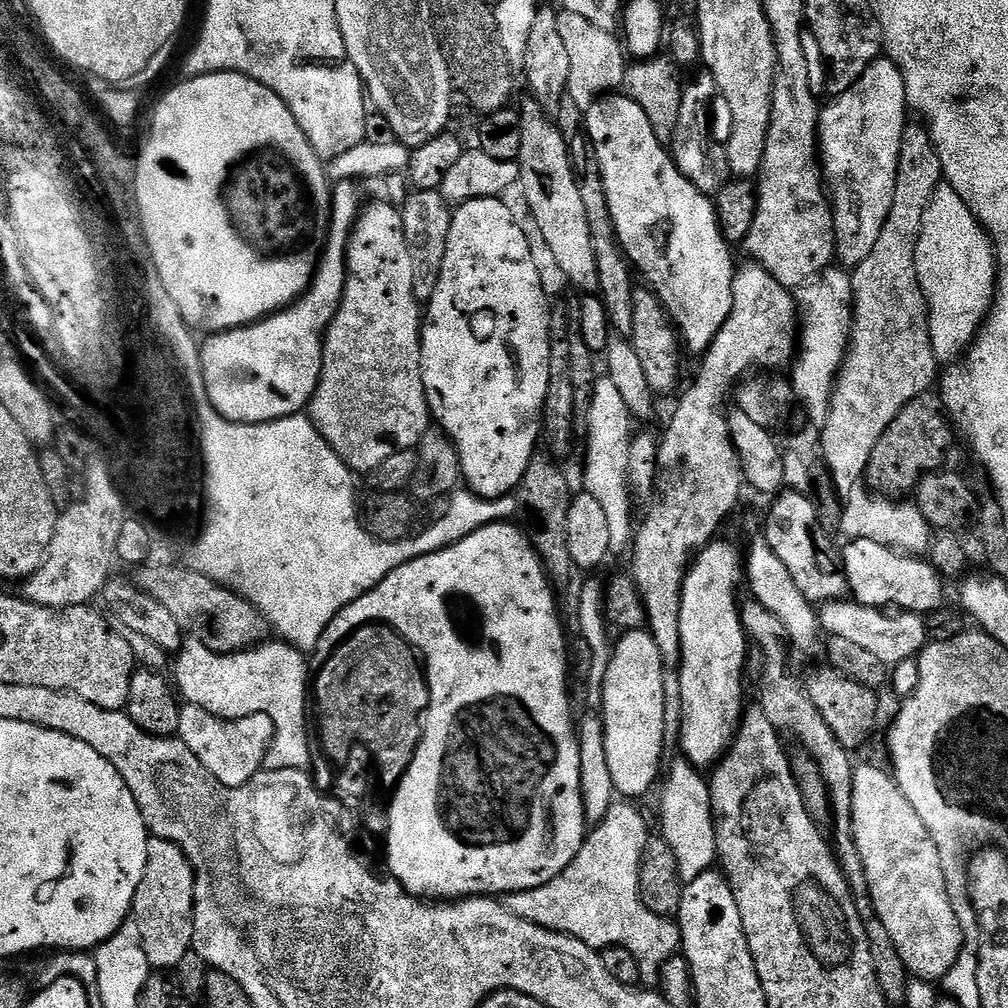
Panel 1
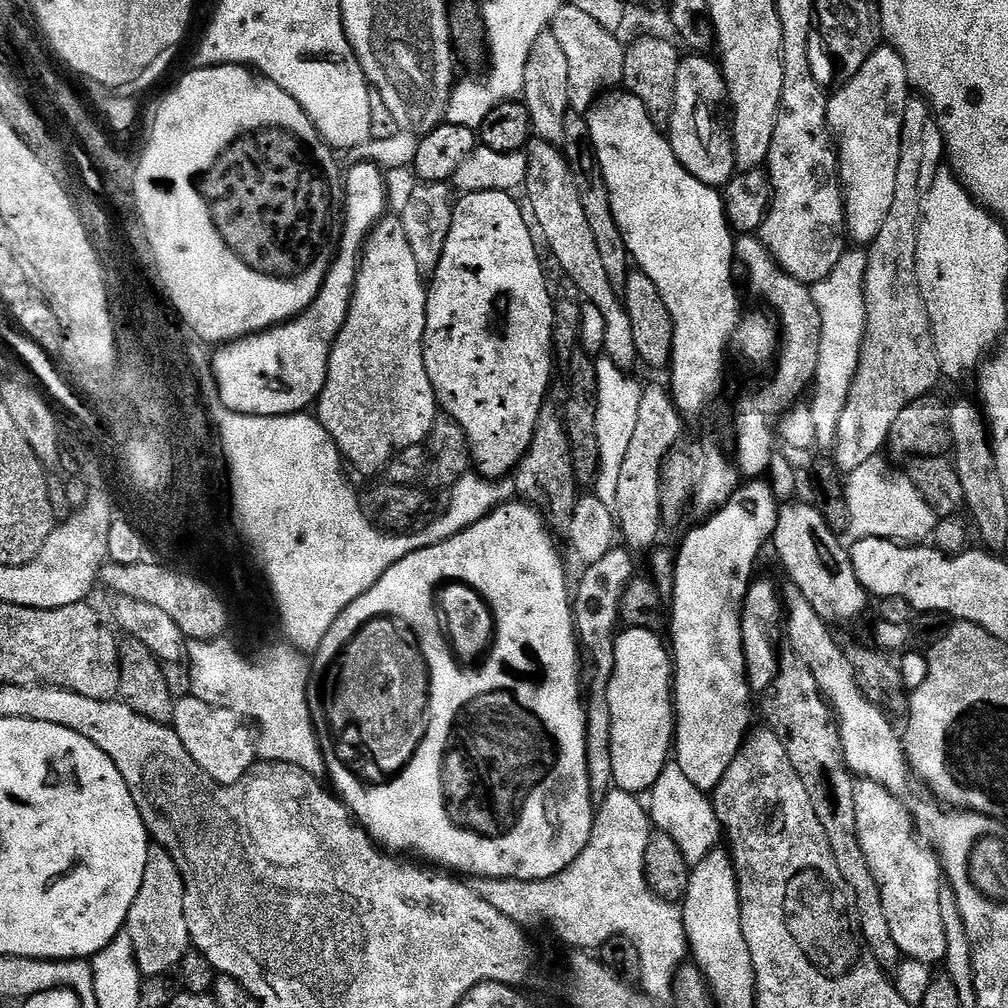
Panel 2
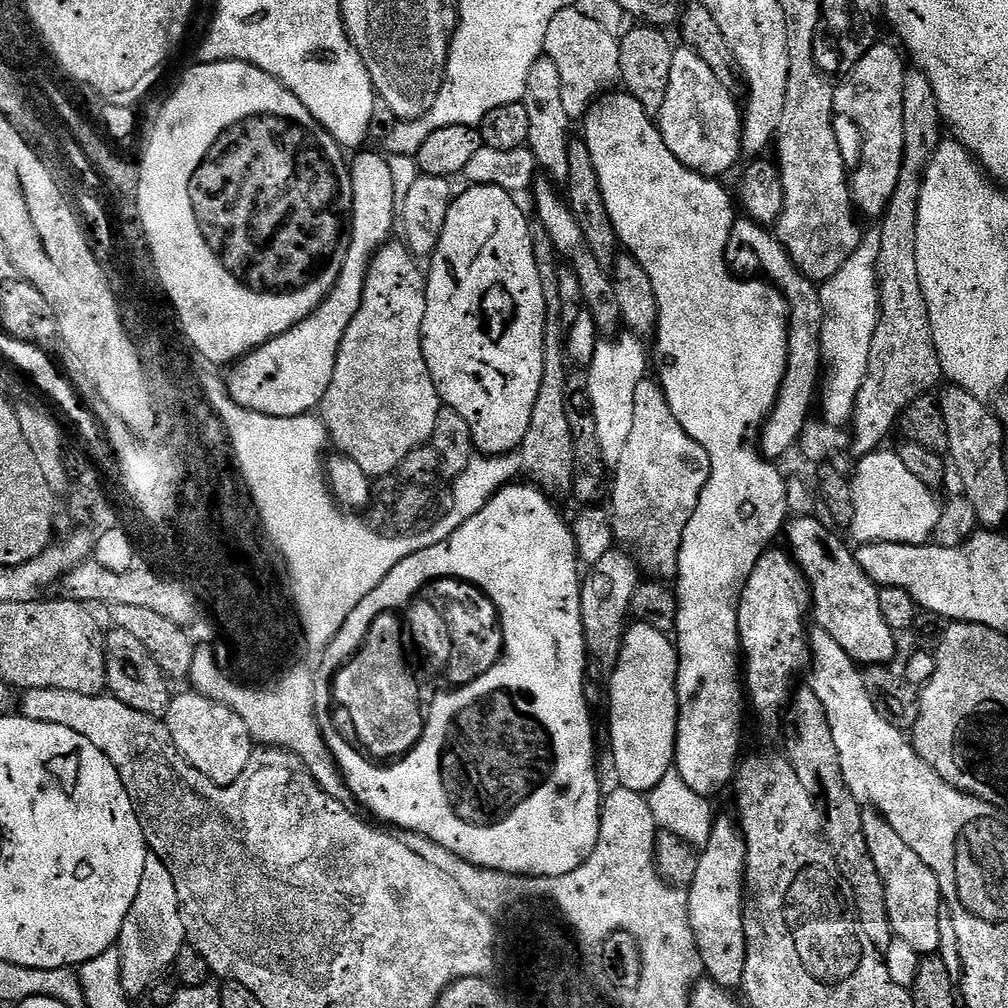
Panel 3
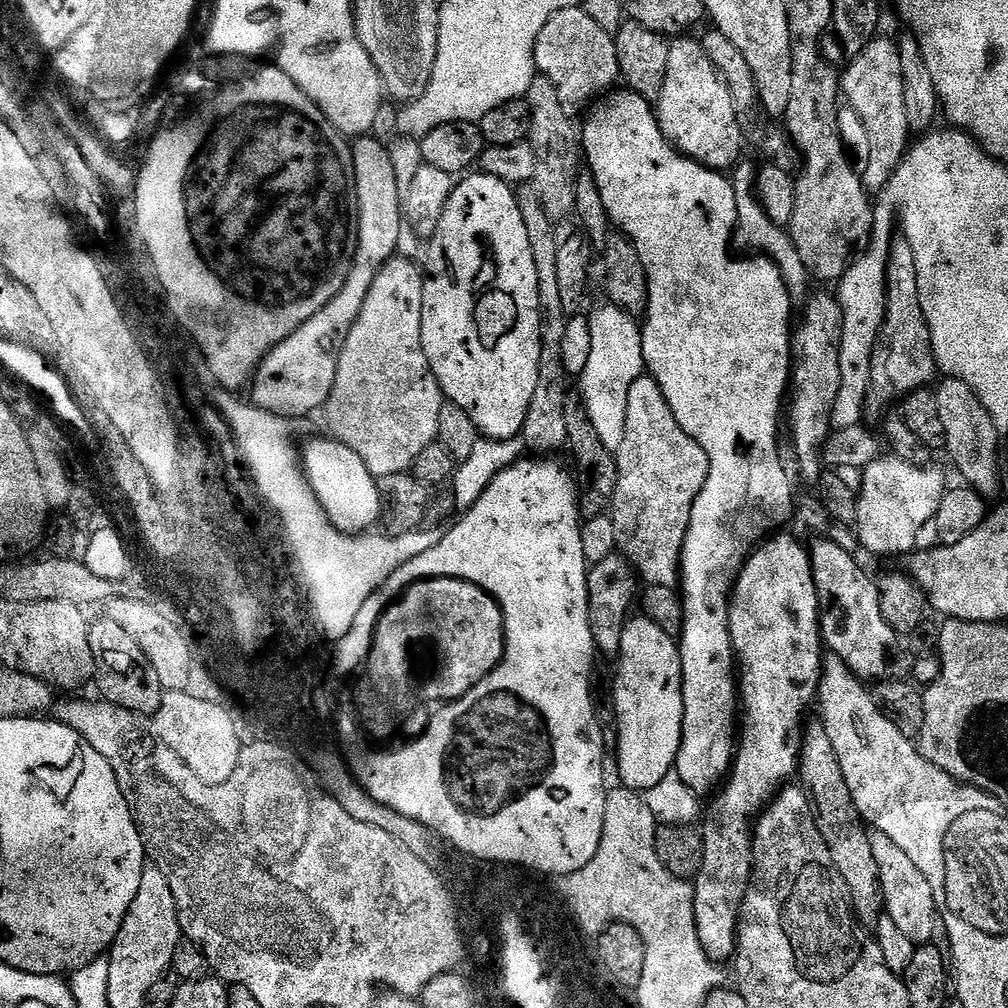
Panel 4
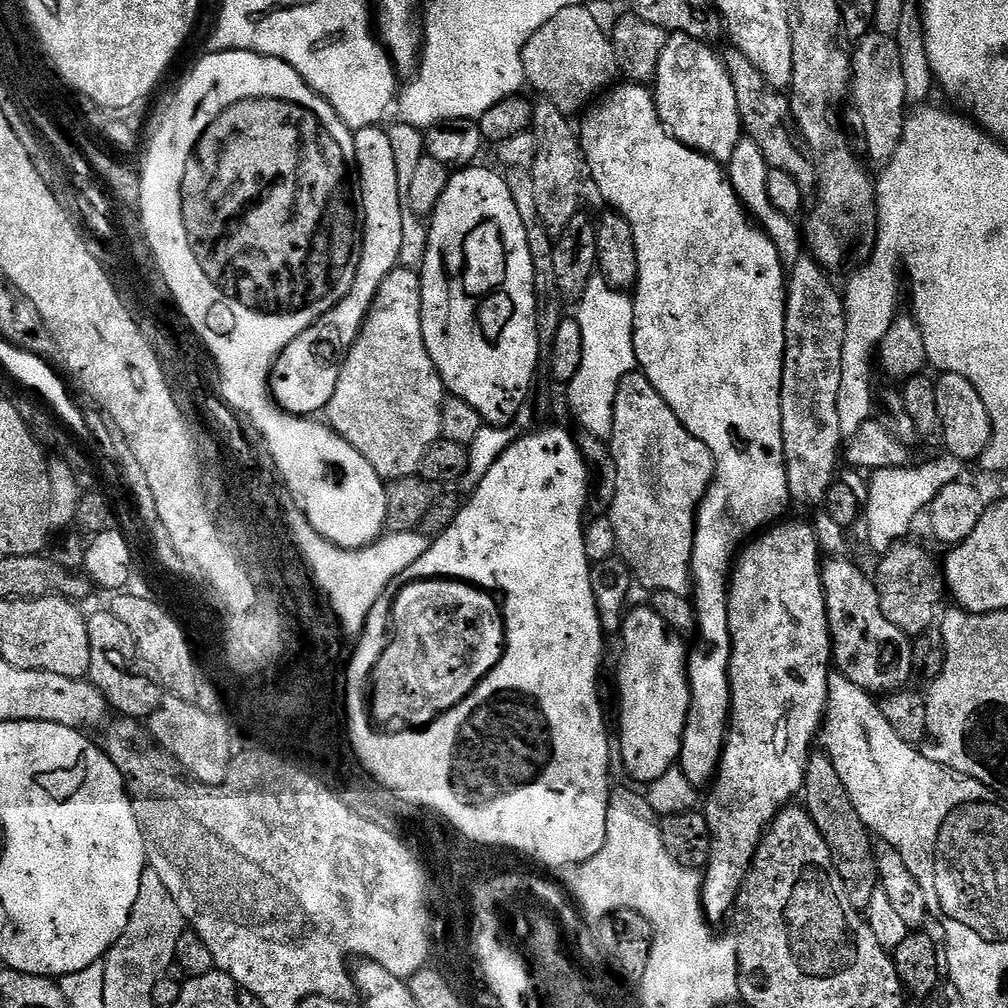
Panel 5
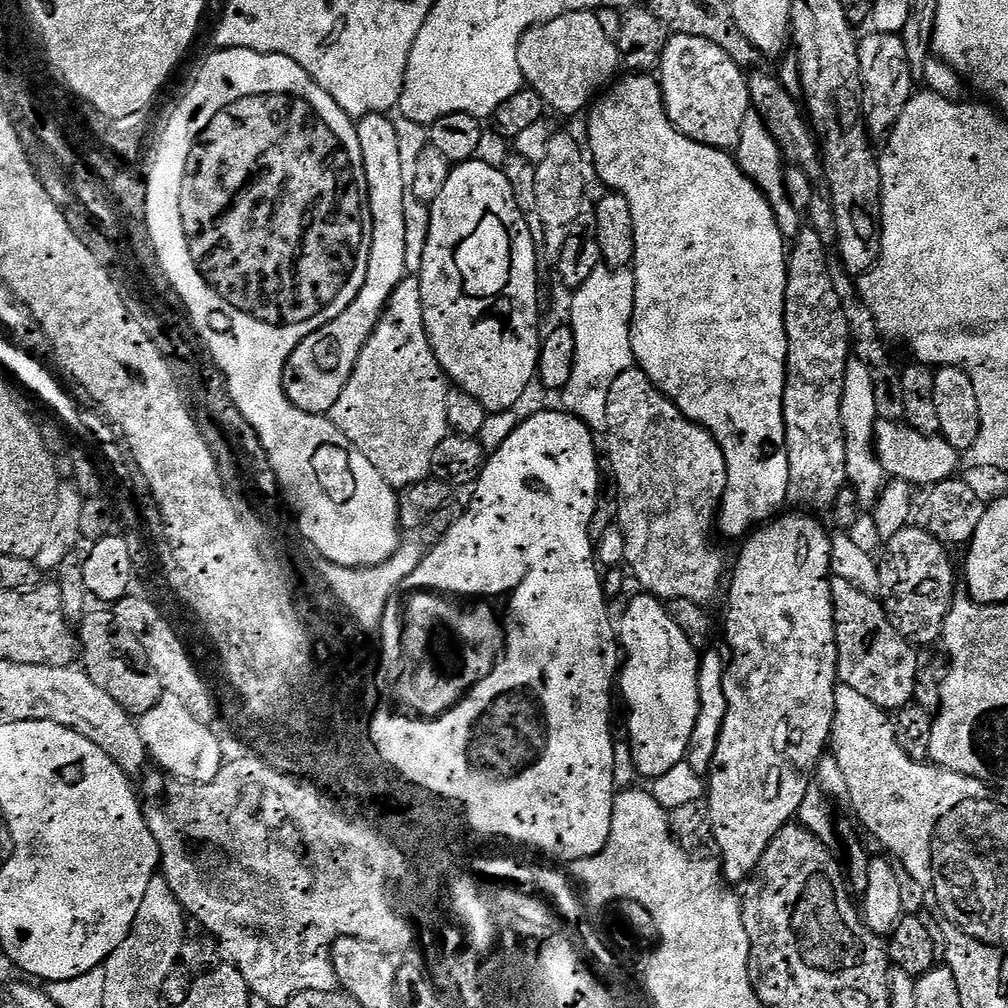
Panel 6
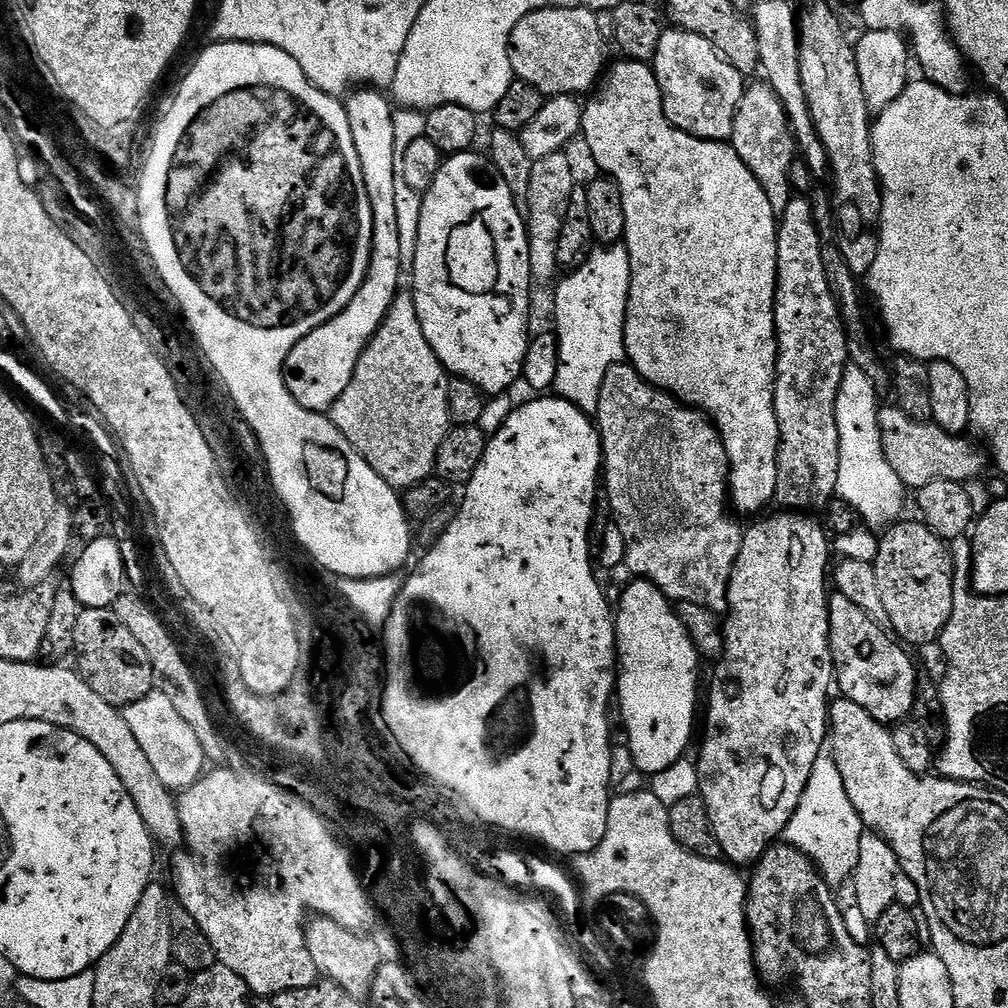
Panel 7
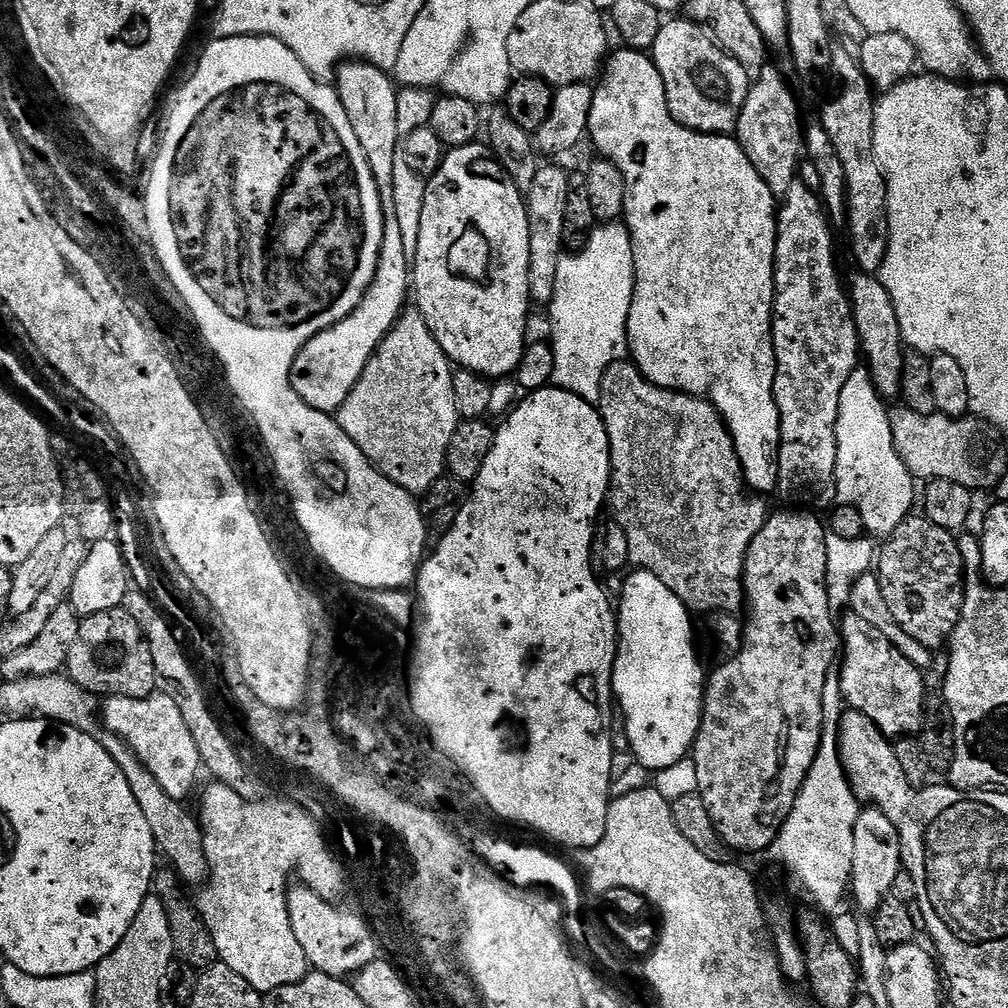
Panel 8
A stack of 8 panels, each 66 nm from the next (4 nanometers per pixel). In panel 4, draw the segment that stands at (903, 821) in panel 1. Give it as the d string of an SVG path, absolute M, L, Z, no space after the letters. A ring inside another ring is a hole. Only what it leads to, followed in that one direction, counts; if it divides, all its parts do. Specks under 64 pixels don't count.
M873 831L870 835L870 846L874 850L874 859L878 861L880 875L880 892L884 896L884 912L898 922L898 930L910 942L917 946L927 944L933 939L936 928L938 932L938 913L934 902L934 890L930 890L930 882L926 882L926 874L914 866L914 861L905 854L886 834Z

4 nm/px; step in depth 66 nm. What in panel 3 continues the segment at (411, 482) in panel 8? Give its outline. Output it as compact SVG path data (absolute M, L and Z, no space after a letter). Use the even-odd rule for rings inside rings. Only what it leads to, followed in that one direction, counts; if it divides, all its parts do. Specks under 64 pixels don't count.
M389 242L383 244L379 252L372 257L372 263L368 266L366 274L366 290L362 294L362 306L358 306L358 314L346 326L346 338L342 338L342 346L338 350L338 362L334 366L334 378L330 378L330 390L326 390L324 401L320 403L318 415L328 427L328 435L331 443L336 444L336 452L348 457L349 460L358 462L362 470L369 478L388 478L399 469L402 458L410 454L410 450L420 448L423 444L429 443L434 434L434 421L438 419L440 409L440 395L434 386L434 378L430 378L430 370L426 366L426 358L422 350L422 318L426 318L426 276L419 268L417 257L408 251L407 244L403 242Z

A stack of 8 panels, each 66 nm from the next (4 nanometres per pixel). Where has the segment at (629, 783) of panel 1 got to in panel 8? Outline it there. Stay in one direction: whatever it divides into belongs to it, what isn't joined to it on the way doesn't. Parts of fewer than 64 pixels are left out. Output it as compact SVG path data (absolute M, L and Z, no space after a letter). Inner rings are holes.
M632 570L627 576L628 581L620 592L620 604L618 600L618 647L612 667L612 695L624 715L635 763L655 774L691 753L700 729L700 716L704 713L706 671L696 657L696 644L692 641L693 617L678 594L674 594L658 574Z

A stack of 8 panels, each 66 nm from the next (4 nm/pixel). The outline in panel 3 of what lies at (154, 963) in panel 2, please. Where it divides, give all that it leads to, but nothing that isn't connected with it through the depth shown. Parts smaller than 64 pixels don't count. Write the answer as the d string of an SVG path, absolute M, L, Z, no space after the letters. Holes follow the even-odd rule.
M150 854L146 858L146 867L142 870L142 882L138 885L134 906L130 906L126 922L122 922L118 941L120 977L125 996L143 997L150 982L165 975L175 965L178 954L184 947L184 923L180 917L180 903L178 890L174 890L174 878L170 878L170 870L166 870L162 858Z

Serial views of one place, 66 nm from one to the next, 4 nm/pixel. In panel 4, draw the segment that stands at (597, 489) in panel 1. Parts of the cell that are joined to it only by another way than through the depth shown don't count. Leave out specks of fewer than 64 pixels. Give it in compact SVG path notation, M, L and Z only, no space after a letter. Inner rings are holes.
M605 303L605 308L600 308L596 313L588 316L588 325L590 326L590 362L586 362L586 370L578 377L578 388L582 393L584 408L588 411L590 422L594 424L594 430L598 432L598 437L602 440L604 447L615 450L622 446L622 438L626 438L626 394L630 394L630 386L634 386L634 382L639 376L645 375L644 355L642 354L642 331L641 325L633 318L629 312L623 312L621 308L617 308L615 304Z

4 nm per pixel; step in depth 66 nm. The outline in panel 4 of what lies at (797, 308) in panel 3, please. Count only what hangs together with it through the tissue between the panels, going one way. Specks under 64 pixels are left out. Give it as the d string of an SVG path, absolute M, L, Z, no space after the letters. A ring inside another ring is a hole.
M742 160L733 169L730 178L732 188L736 192L735 247L752 248L748 250L755 250L757 253L767 256L769 260L774 262L774 266L778 266L793 301L803 301L810 292L810 287L808 288L810 277L806 270L806 262L802 262L802 254L798 254L798 246L794 246L792 235L788 233L787 227L772 222L760 204L756 192L756 175L757 167L755 164Z

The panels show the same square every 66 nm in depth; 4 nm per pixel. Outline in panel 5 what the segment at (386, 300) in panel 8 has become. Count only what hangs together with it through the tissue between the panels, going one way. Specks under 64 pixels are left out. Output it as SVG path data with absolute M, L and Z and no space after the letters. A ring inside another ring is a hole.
M383 127L357 128L354 132L356 170L358 173L358 200L362 205L364 245L358 262L354 286L318 322L314 322L276 360L270 377L270 391L276 405L291 416L315 417L328 407L338 386L340 371L352 344L362 330L370 306L388 275L401 267L402 212L406 207L398 190L398 169L393 147Z

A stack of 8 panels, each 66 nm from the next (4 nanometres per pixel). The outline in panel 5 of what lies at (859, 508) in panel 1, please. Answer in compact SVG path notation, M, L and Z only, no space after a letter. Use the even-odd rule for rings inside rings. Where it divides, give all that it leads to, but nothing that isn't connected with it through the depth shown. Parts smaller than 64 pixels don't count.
M941 454L929 464L920 464L917 468L877 468L871 473L872 481L866 492L866 520L868 516L868 540L879 550L887 550L903 541L911 530L912 523L934 502L934 498L948 483L959 481L964 476L965 461Z

